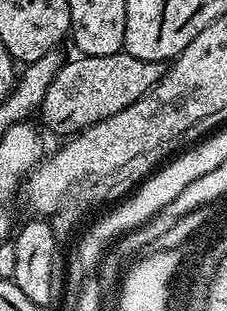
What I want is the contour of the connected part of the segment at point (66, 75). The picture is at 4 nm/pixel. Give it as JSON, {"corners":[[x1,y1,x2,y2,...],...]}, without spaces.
{"corners":[[125,51,108,56,79,54,74,58,76,60,68,59,57,70,37,109,37,116,43,119,44,126,49,131,56,132,59,138,70,138,90,124,96,124,125,110,125,106,133,106,137,98,157,86,165,71,160,61,133,58]]}

